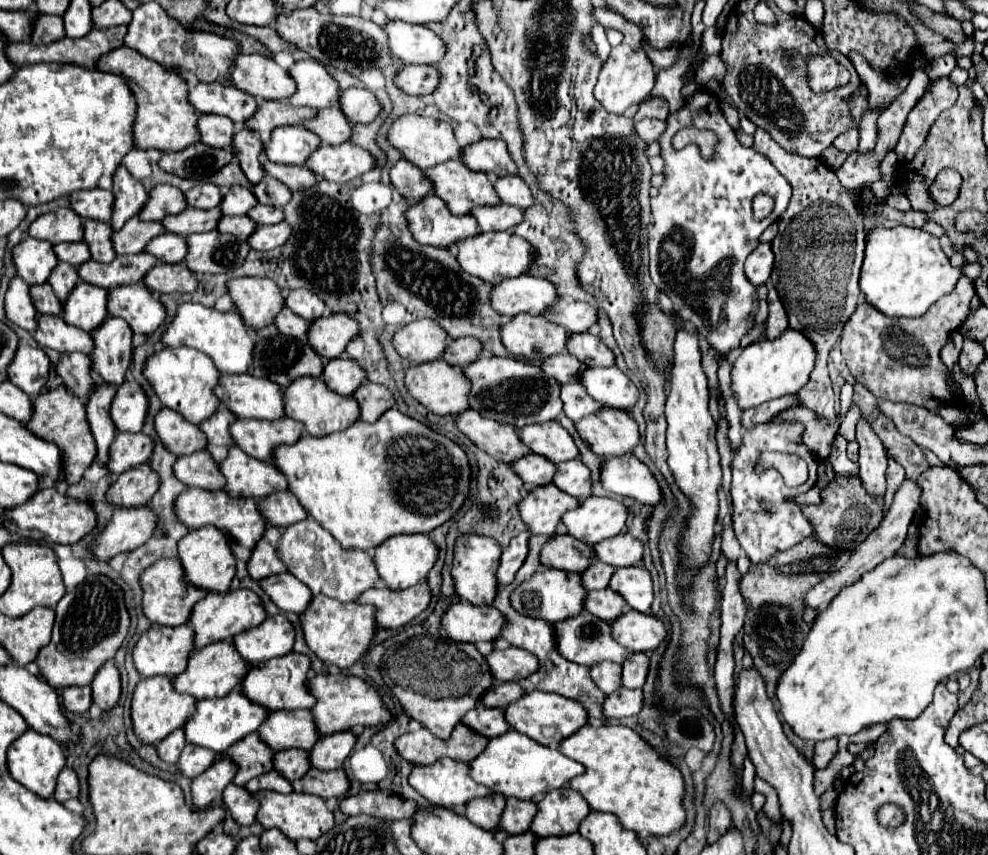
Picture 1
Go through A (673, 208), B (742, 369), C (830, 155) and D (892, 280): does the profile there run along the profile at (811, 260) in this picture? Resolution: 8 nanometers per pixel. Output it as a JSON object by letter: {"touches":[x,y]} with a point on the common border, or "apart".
{"A":{"touches":[781,173]},"B":{"touches":[815,351]},"C":{"touches":[826,165]},"D":{"touches":[861,264]}}

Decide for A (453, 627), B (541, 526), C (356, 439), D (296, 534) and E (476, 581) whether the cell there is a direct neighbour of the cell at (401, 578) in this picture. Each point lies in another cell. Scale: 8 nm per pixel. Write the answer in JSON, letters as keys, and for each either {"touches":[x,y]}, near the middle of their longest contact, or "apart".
{"A":"apart","B":"apart","C":{"touches":[396,535]},"D":{"touches":[376,568]},"E":"apart"}

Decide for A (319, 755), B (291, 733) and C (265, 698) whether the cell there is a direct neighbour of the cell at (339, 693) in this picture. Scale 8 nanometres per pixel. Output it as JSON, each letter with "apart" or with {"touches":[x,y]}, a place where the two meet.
{"A":{"touches":[336,732]},"B":{"touches":[315,722]},"C":{"touches":[311,693]}}

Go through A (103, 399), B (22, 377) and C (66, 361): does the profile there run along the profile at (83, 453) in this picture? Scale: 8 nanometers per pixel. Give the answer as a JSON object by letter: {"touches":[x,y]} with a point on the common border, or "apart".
{"A":{"touches":[91,431]},"B":{"touches":[38,393]},"C":{"touches":[74,394]}}

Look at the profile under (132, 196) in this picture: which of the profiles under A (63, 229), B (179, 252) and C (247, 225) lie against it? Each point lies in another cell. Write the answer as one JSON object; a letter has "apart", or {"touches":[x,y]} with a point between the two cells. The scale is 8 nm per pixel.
{"A":"apart","B":"apart","C":"apart"}

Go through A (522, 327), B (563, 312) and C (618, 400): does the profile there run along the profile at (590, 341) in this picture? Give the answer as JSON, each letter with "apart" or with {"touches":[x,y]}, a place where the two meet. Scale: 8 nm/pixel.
{"A":{"touches":[567,343]},"B":{"touches":[583,332]},"C":{"touches":[600,366]}}

